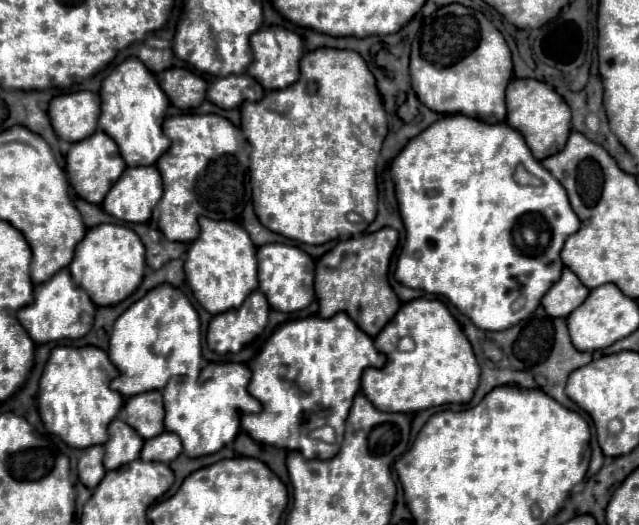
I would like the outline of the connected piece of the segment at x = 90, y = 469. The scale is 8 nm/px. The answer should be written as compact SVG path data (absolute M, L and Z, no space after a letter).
M90 446L82 450L82 456L78 460L78 478L90 490L96 488L106 474L102 458L104 458L104 446Z

